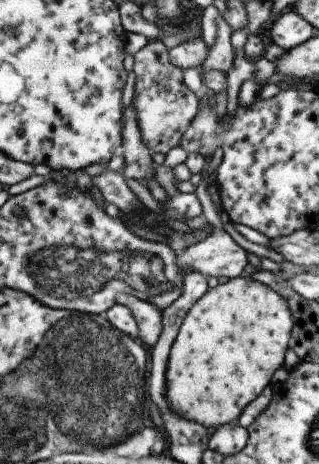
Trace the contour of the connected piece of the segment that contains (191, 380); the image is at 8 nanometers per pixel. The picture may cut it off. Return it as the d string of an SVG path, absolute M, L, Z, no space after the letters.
M236 276L208 288L186 312L169 349L163 385L169 411L205 429L236 423L242 409L258 397L266 385L271 385L274 371L282 367L291 327L287 303L259 281Z

